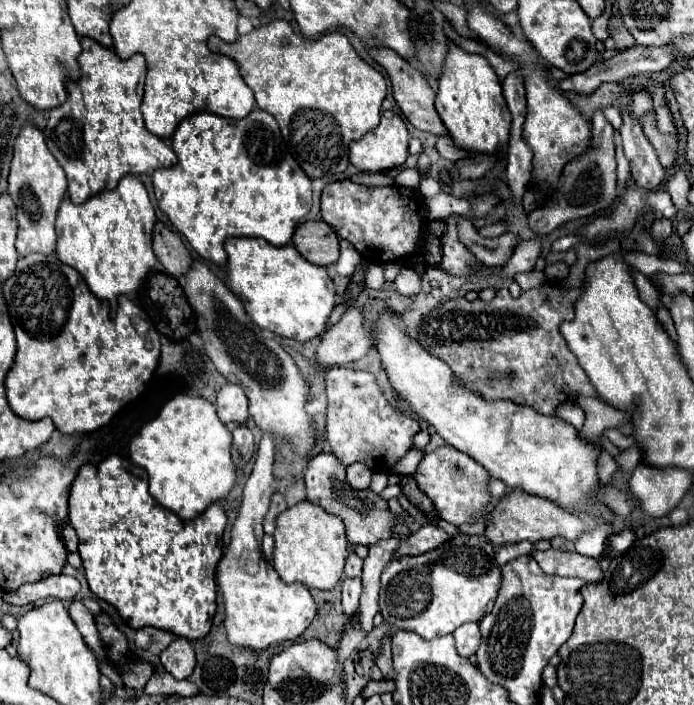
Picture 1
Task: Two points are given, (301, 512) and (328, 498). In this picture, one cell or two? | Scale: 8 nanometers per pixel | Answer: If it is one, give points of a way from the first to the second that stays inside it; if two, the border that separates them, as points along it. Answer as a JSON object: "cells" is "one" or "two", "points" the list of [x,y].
{"cells":"two","points":[[306,498],[308,498],[308,501],[323,507],[328,513],[340,517],[344,522],[348,541],[355,546]]}

